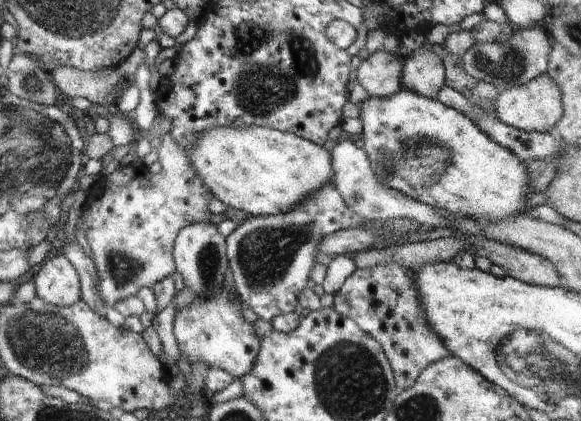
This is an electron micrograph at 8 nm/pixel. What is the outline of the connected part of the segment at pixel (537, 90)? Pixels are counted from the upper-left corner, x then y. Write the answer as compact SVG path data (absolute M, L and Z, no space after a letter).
M548 73L519 86L510 86L497 97L494 109L496 117L503 123L516 127L518 130L554 132L555 124L561 119L561 89L557 87Z

